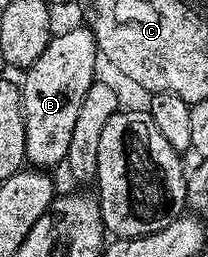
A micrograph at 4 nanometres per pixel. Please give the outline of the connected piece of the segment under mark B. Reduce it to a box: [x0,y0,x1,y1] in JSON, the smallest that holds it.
[20,28,99,171]

